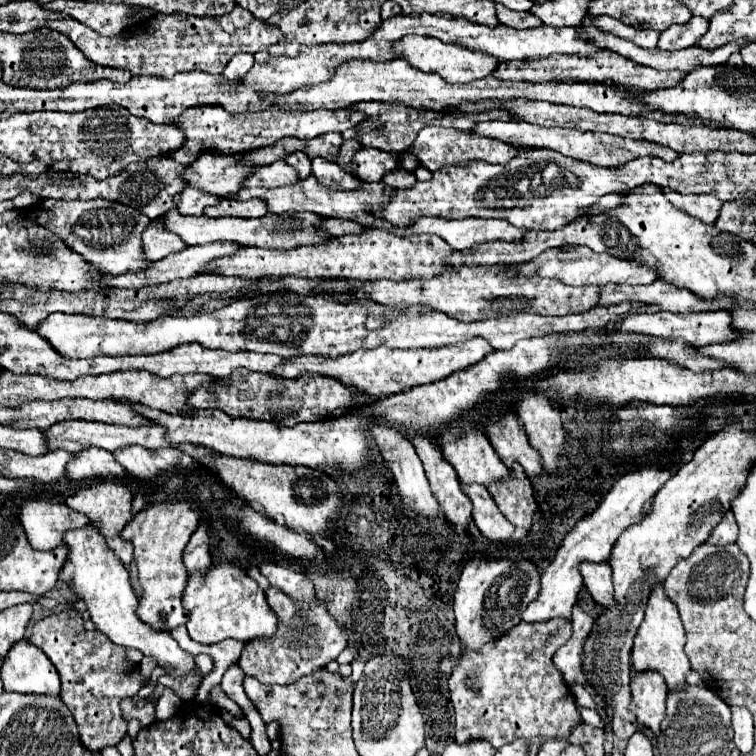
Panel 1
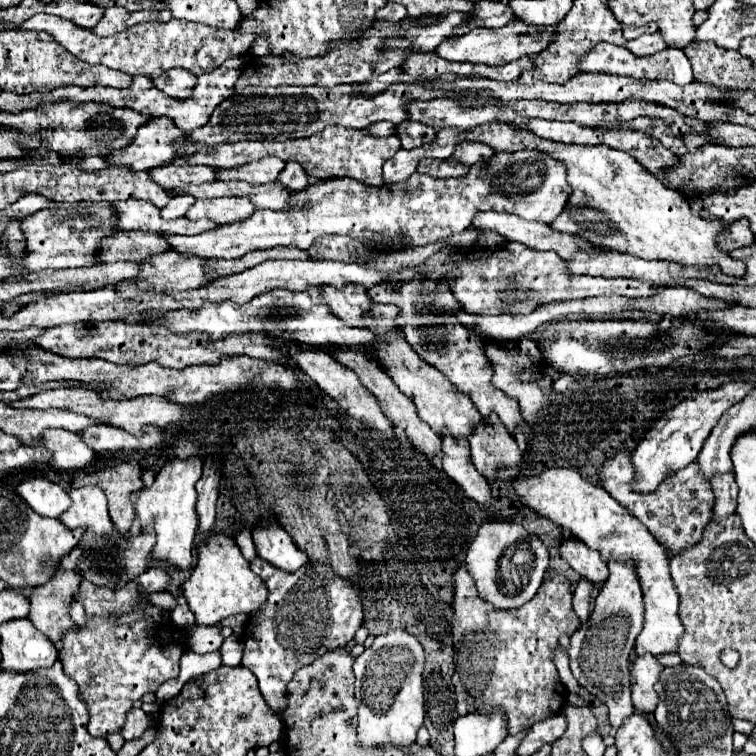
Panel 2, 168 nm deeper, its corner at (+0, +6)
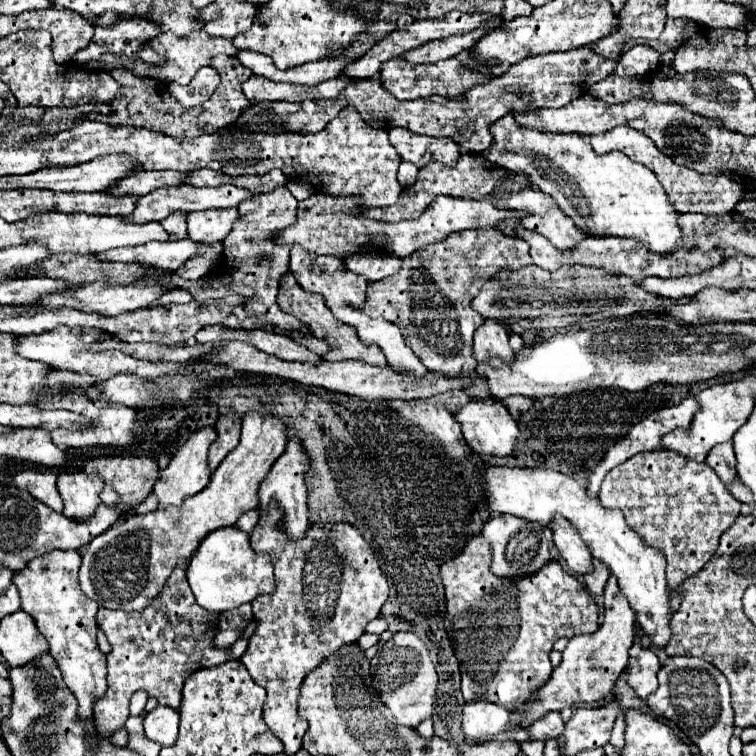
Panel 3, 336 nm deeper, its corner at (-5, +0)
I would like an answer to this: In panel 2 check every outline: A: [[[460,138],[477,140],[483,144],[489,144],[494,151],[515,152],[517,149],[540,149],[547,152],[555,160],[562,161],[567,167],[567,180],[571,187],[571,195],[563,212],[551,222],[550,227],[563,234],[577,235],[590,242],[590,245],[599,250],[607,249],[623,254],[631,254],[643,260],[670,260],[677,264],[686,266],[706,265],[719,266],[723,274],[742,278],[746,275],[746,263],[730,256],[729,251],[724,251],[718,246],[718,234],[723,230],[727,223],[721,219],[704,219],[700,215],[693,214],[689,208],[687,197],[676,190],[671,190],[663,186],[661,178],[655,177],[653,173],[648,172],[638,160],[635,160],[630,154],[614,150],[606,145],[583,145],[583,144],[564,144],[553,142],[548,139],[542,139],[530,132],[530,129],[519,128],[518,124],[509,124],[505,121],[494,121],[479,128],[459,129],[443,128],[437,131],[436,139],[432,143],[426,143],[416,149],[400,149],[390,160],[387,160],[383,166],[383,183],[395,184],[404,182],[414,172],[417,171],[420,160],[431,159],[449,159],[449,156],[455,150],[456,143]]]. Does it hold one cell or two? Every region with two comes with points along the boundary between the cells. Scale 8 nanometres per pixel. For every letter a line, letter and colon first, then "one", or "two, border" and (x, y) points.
A: one

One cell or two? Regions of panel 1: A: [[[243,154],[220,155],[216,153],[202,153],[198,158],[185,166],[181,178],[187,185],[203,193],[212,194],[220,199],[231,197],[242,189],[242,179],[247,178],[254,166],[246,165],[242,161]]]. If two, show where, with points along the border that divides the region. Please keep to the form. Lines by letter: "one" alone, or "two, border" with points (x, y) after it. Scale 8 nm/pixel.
A: one

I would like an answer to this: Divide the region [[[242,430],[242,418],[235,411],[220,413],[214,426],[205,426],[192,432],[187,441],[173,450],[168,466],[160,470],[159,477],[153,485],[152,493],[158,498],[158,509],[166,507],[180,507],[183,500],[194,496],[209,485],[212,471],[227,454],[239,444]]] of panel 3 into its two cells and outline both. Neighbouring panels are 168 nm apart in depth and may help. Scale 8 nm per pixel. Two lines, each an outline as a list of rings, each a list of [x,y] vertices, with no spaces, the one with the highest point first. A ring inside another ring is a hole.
[[[235,411],[220,413],[214,427],[218,438],[210,446],[210,470],[214,471],[227,454],[239,444],[242,430],[242,418]]]
[[[205,426],[192,432],[187,441],[173,450],[168,466],[160,470],[159,477],[153,485],[152,493],[158,498],[158,509],[166,507],[180,507],[183,500],[194,496],[209,485],[212,476],[210,470],[210,446],[217,440],[218,434],[214,426]]]

